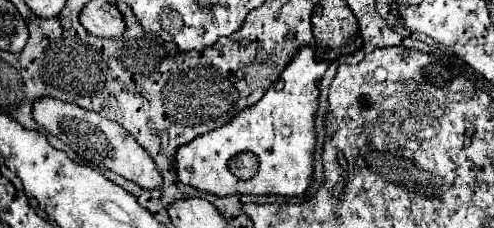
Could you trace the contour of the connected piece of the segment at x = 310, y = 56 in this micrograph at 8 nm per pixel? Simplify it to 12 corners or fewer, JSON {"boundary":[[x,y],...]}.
{"boundary":[[310,46],[262,100],[176,152],[214,196],[312,186],[318,84]]}

